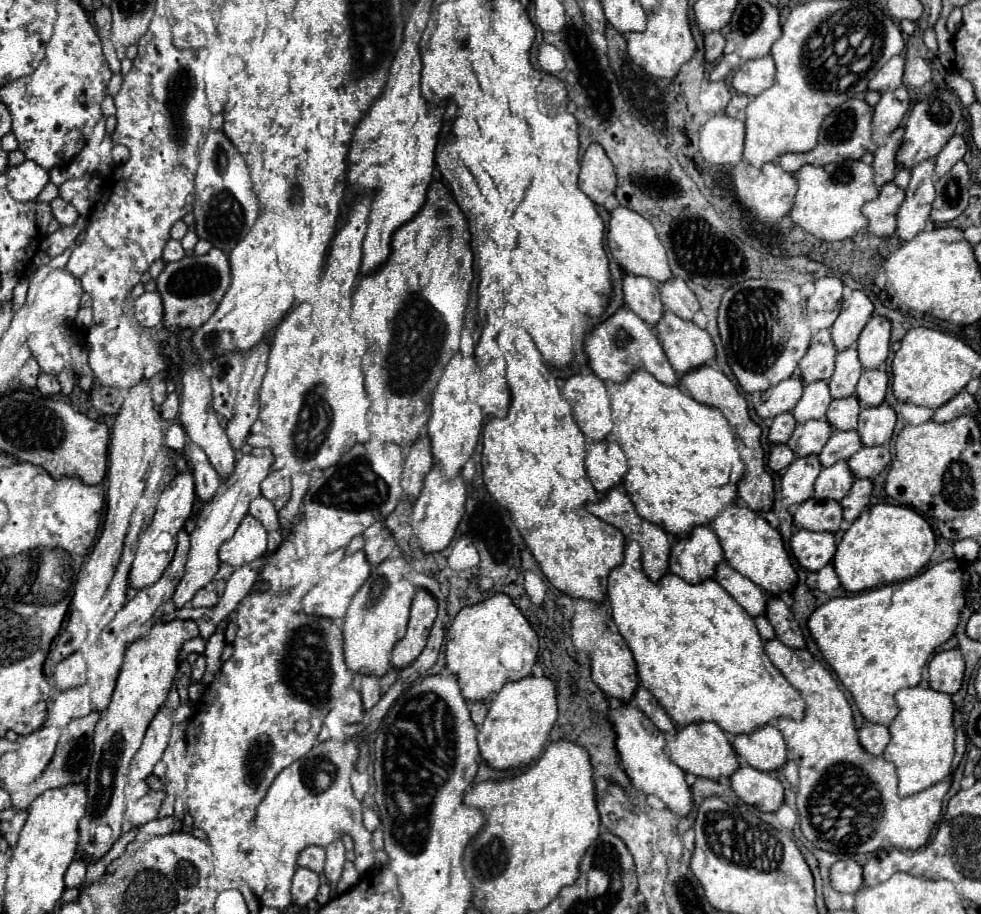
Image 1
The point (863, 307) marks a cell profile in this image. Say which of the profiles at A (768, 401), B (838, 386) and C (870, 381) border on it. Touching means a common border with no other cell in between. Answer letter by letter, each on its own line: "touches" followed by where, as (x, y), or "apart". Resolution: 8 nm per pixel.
A: apart
B: touches (847, 347)
C: apart

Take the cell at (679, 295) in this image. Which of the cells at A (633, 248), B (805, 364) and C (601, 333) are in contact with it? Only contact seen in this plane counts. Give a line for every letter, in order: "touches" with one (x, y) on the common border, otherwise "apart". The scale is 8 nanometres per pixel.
A: touches (666, 280)
B: apart
C: apart

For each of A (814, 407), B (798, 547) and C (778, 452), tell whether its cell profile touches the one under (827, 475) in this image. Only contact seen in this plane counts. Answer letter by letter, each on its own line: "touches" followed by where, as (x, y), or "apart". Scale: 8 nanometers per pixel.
A: apart
B: apart
C: apart

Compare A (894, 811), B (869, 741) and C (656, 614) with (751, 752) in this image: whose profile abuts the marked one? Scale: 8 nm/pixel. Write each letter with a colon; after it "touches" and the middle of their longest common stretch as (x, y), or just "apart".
A: touches (783, 739)
B: apart
C: touches (752, 730)

